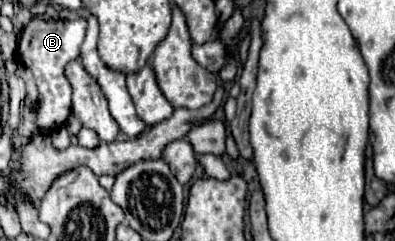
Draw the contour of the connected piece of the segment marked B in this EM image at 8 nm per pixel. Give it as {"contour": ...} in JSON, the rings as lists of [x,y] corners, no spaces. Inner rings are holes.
{"contour":[[[32,18],[28,26],[22,30],[20,40],[18,40],[18,58],[20,62],[32,70],[38,92],[40,92],[40,106],[36,110],[36,126],[42,134],[52,134],[56,128],[60,128],[70,112],[70,96],[72,88],[70,82],[64,76],[64,66],[80,56],[80,44],[86,34],[86,20],[74,20],[74,22],[64,22],[64,20],[54,20],[46,22],[42,18]]]}

